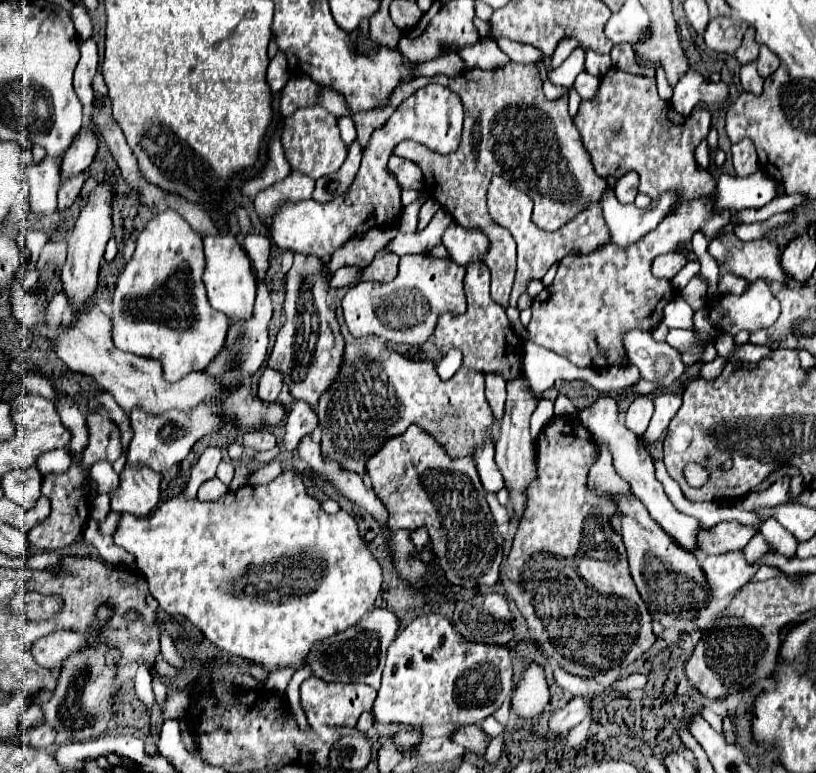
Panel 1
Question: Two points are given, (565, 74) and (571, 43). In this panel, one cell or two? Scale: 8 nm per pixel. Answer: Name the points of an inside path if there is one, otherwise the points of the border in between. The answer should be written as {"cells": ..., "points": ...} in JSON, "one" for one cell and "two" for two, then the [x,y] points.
{"cells":"two","points":[[549,69],[559,68],[573,50],[581,47]]}

